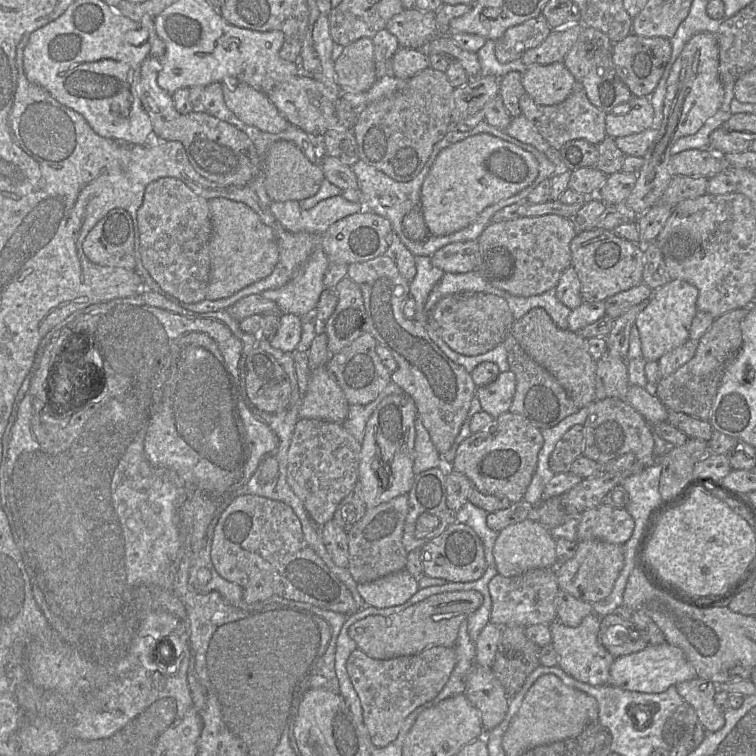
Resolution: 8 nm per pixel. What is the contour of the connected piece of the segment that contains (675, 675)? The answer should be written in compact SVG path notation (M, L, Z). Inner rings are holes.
M667 642L615 658L609 671L608 685L641 693L662 693L670 686L696 678L693 666L683 651Z

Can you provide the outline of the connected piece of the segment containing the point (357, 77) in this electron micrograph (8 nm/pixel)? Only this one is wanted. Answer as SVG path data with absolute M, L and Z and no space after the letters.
M360 38L344 47L334 61L336 81L341 90L367 92L377 81L374 45L371 38Z

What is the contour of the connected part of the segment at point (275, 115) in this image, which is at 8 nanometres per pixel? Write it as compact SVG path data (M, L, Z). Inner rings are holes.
M234 78L220 82L227 108L243 123L262 132L278 134L290 123L267 95Z

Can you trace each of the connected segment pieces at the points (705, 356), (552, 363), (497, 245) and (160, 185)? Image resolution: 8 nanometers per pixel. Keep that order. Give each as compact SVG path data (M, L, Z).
M748 307L739 308L715 319L710 329L699 340L693 358L671 375L660 378L656 386L651 388L669 411L709 420L724 372L742 347L741 322L747 313Z
M543 308L532 309L515 321L511 333L523 350L558 380L579 409L595 401L596 362L579 333L559 328Z
M559 215L491 222L478 239L479 263L474 271L513 296L543 294L555 289L563 272L572 266L570 243L576 235L570 220Z
M164 177L150 183L144 192L143 202L137 212L140 236L140 257L151 278L173 302L196 303L206 299L210 279L211 258L209 244L212 222L209 201L194 193L185 183L173 177Z

